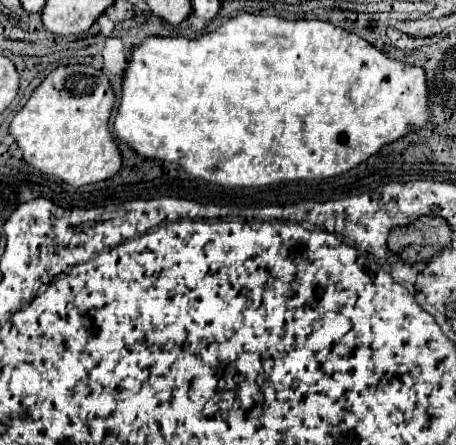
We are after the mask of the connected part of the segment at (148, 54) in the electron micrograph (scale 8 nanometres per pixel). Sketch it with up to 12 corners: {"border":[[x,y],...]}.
{"border":[[240,14],[128,56],[114,134],[226,188],[430,116],[424,70]]}

